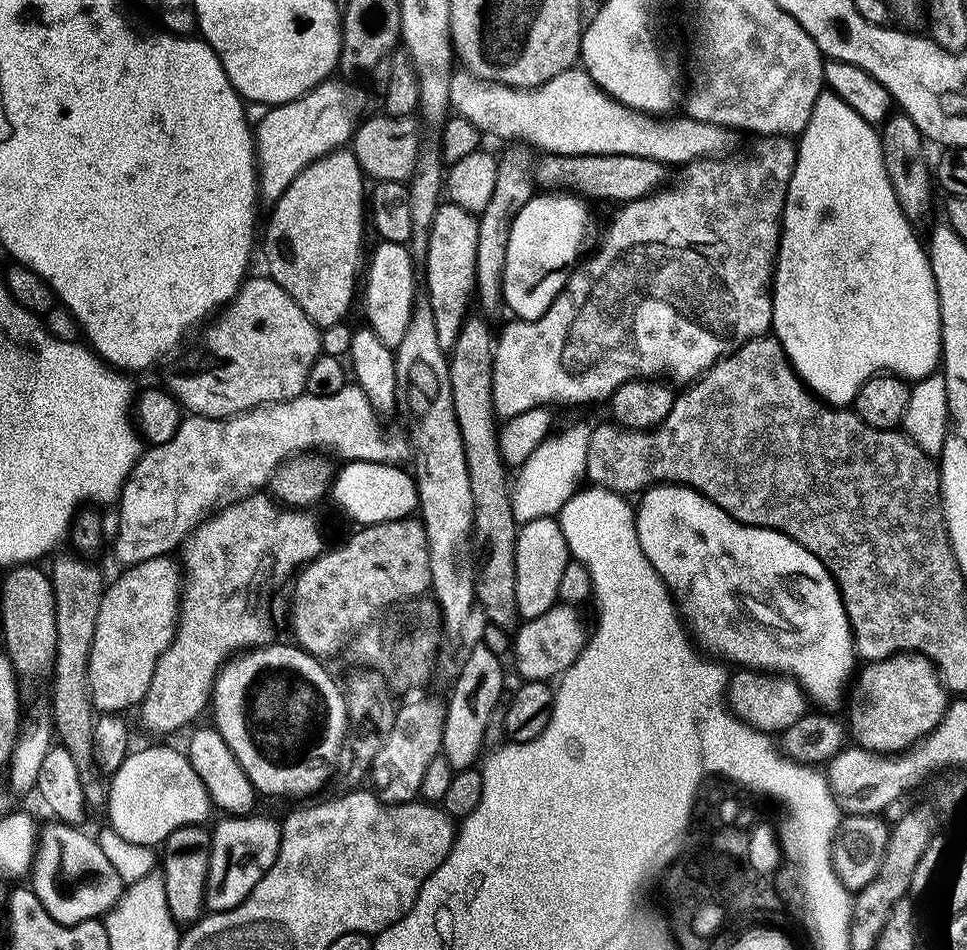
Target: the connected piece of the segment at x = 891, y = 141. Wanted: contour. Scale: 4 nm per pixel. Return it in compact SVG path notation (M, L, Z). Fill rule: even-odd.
M892 114L882 124L880 145L882 146L882 158L886 166L886 174L894 186L898 206L902 206L902 214L906 214L906 218L914 226L921 226L920 224L924 223L927 225L933 219L931 216L934 176L930 171L930 164L928 168L927 162L924 161L926 141L921 136L918 126L914 126L914 122L908 116Z

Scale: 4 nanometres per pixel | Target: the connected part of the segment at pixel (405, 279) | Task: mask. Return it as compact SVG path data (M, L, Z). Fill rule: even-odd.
M387 242L377 245L372 252L372 261L369 264L367 261L366 264L368 285L365 288L363 285L362 288L364 308L368 311L366 324L374 330L374 334L378 334L378 338L382 338L382 342L386 342L388 348L394 350L402 342L402 338L406 338L406 330L410 326L412 309L418 295L418 272L412 263L411 251L405 245Z

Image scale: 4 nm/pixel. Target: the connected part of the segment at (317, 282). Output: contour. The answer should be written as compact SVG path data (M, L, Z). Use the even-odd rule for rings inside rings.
M350 150L328 152L310 166L306 166L290 182L286 191L276 199L268 220L268 229L263 229L264 260L268 263L267 275L271 276L307 316L321 329L341 323L352 304L352 295L357 295L356 271L361 271L360 247L364 244L364 224L366 228L366 177L356 155Z

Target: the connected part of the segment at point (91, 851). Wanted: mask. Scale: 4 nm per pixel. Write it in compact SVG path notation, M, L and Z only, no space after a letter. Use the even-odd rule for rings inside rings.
M51 822L39 829L36 854L32 857L30 891L42 902L46 914L59 924L81 924L87 920L104 918L119 902L126 882L110 866L110 858L102 854L102 846L95 835L87 836L83 827Z

